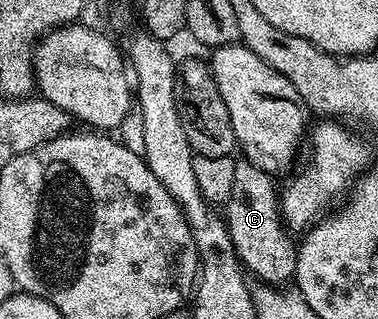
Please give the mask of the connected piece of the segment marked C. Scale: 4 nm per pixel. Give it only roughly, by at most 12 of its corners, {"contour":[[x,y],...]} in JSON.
{"contour":[[237,161],[226,221],[241,267],[280,288],[297,247],[273,175]]}

